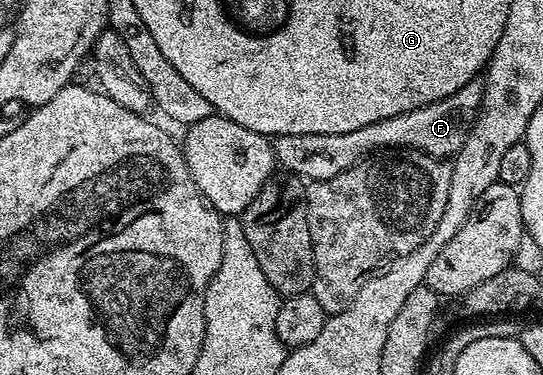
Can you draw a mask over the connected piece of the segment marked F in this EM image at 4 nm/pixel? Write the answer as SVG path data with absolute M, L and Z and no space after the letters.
M474 80L443 100L435 100L406 114L379 120L375 124L367 124L367 128L355 128L355 132L279 134L272 139L273 154L280 169L290 170L309 182L331 180L331 176L347 172L347 168L351 168L355 163L363 162L378 152L388 151L385 150L388 146L401 146L397 148L408 148L418 154L430 154L433 158L449 160L463 148L469 129L476 122L477 114L481 110L484 95L484 85Z

